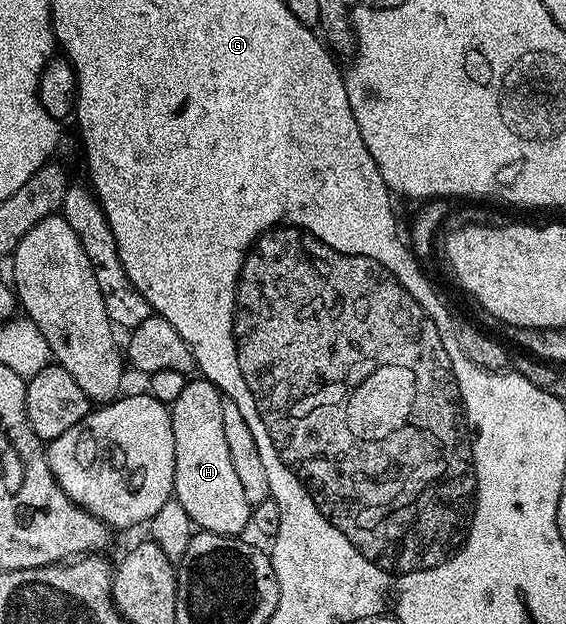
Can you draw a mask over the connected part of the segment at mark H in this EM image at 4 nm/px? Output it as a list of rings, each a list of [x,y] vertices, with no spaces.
[[[194,378],[184,385],[180,397],[169,404],[172,437],[176,441],[173,498],[184,505],[184,513],[188,513],[195,528],[238,537],[243,534],[242,530],[250,527],[252,504],[244,497],[228,453],[228,440],[224,437],[224,396],[215,383]]]

